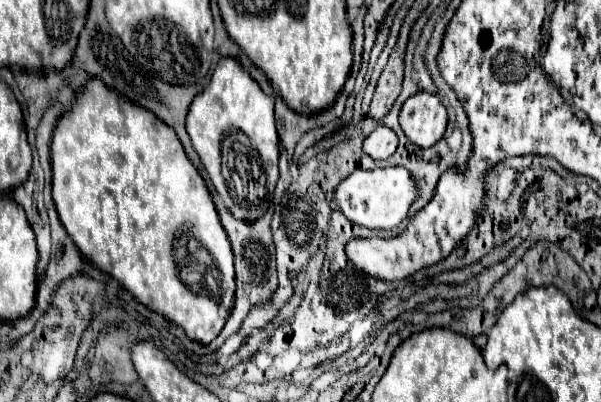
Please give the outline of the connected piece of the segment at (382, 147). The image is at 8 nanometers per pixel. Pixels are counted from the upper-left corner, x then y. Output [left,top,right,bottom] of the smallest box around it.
[363,127,397,161]

